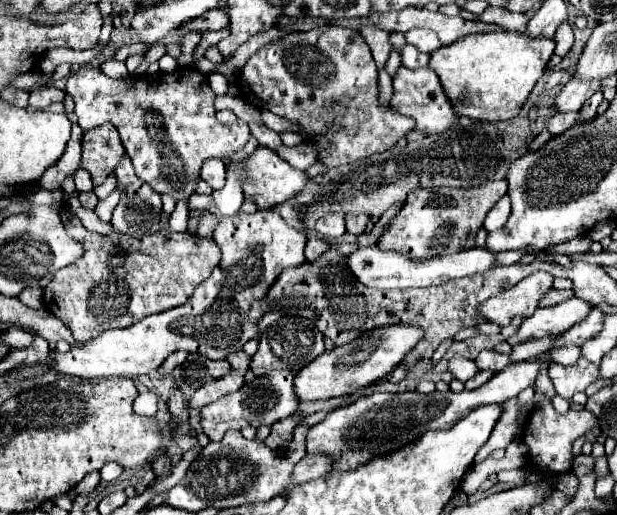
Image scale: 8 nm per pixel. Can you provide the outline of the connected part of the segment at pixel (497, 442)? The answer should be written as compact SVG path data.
M512 398L512 400L506 400L504 402L504 412L492 432L492 436L488 438L488 442L478 451L474 458L474 463L480 463L490 456L492 450L496 448L506 448L518 434L518 424L516 424L516 418L518 418L518 410L520 410L520 400L518 398Z

